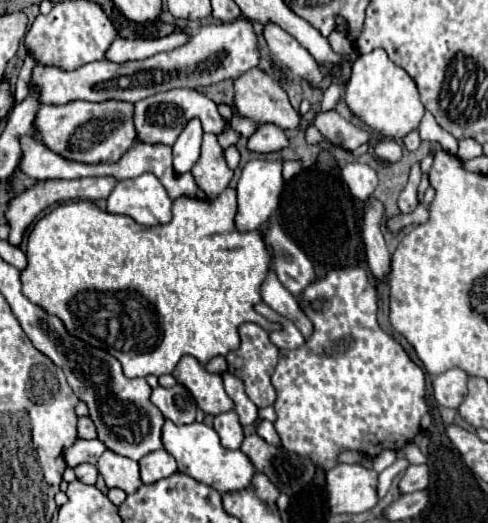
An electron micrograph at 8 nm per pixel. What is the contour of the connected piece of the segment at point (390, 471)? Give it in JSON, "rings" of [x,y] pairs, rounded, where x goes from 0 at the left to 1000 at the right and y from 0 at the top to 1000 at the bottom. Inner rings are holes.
{"rings":[[[811,878],[811,885],[803,885],[795,897],[787,897],[779,908],[775,908],[775,927],[770,927],[770,946],[775,950],[787,950],[791,946],[791,939],[795,939],[795,931],[803,927],[803,916],[816,908],[816,904],[824,904],[828,897],[836,897],[836,881],[832,878]]]}

